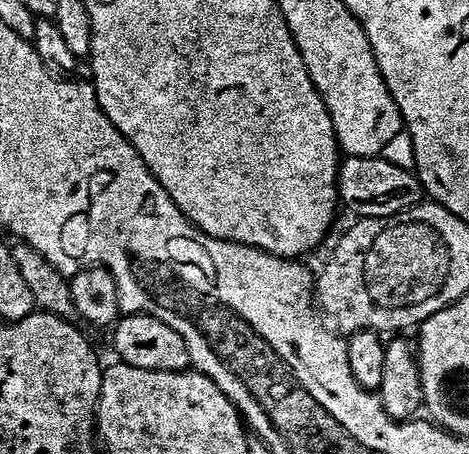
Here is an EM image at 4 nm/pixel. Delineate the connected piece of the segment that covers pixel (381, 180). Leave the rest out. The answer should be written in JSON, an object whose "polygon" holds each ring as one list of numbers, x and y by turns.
{"polygon":[[384,155,345,156,337,169,337,198,344,207,346,204,354,212,352,215,357,218,362,216,394,216,400,212,408,212,410,208,416,208,418,204,422,203,423,189,420,180,410,169,387,162]]}

